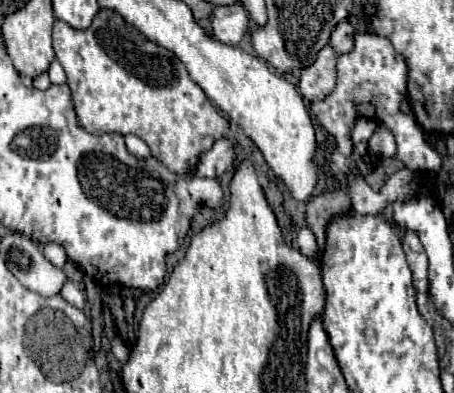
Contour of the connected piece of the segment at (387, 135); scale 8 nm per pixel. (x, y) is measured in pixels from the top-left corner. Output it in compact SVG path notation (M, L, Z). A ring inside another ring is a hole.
M386 128L376 130L376 132L370 136L368 146L370 146L370 150L372 150L374 154L378 154L378 156L382 156L382 158L390 158L390 156L396 154L394 136L392 136L392 132L386 130Z

